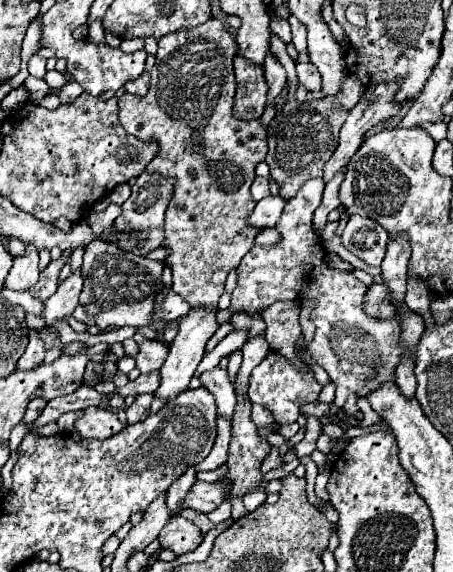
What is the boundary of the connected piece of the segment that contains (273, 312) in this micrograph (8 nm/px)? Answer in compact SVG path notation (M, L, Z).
M279 301L261 311L263 321L267 323L267 343L273 351L283 353L295 367L307 371L309 365L302 362L295 354L295 341L299 339L299 303Z

